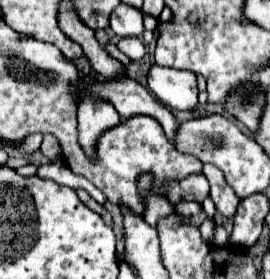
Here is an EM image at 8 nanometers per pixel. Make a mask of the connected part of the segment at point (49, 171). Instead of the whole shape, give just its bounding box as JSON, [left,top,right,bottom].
[37,159,107,205]

